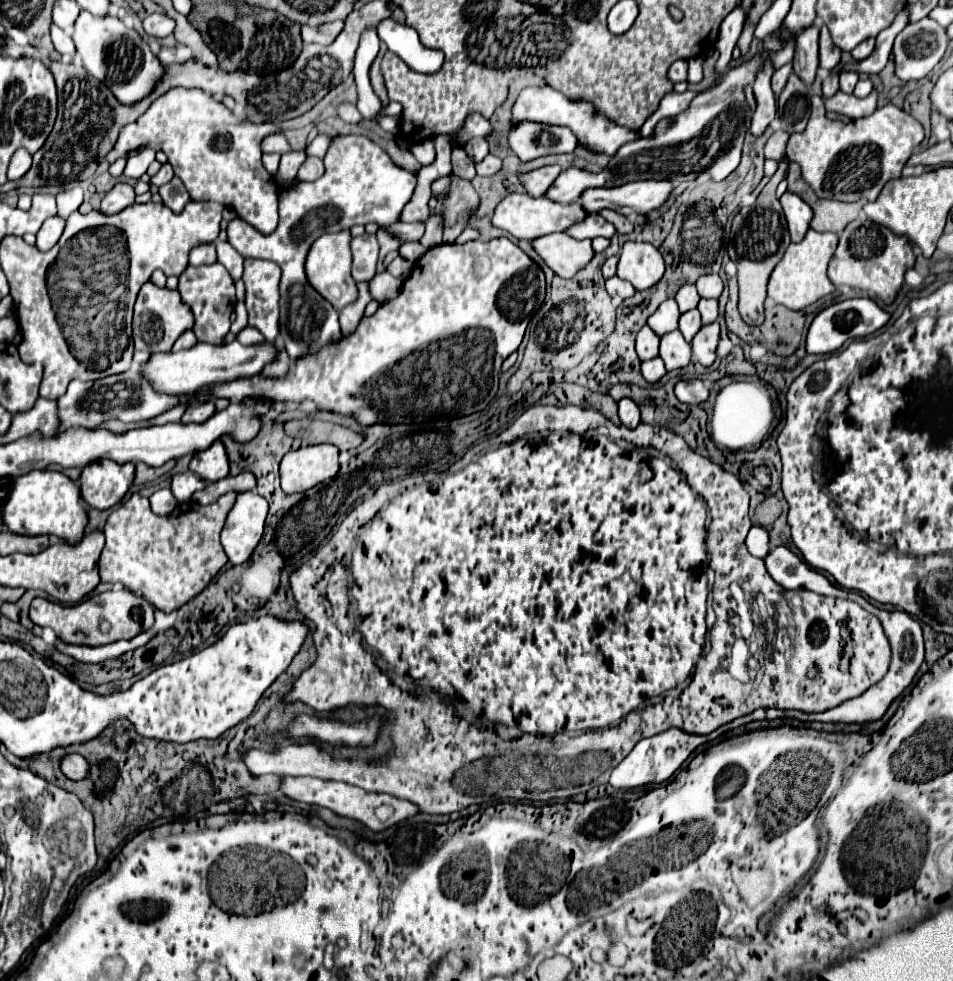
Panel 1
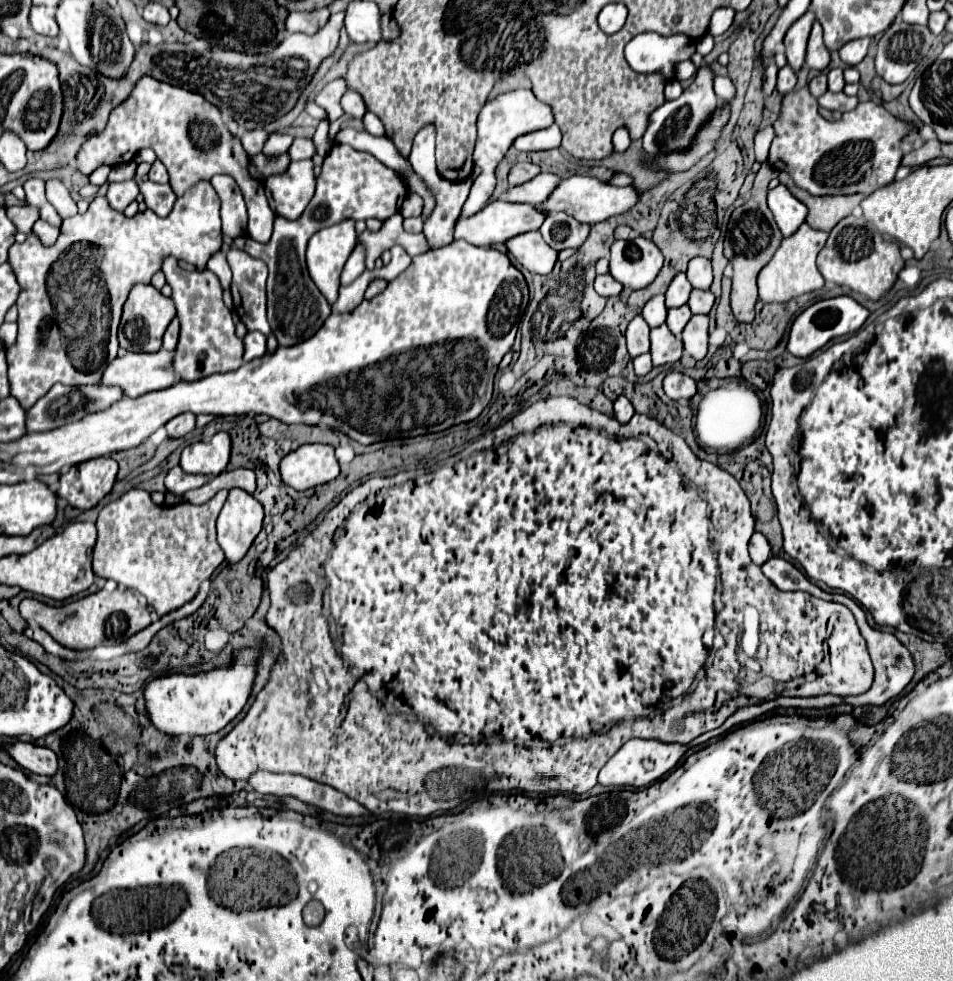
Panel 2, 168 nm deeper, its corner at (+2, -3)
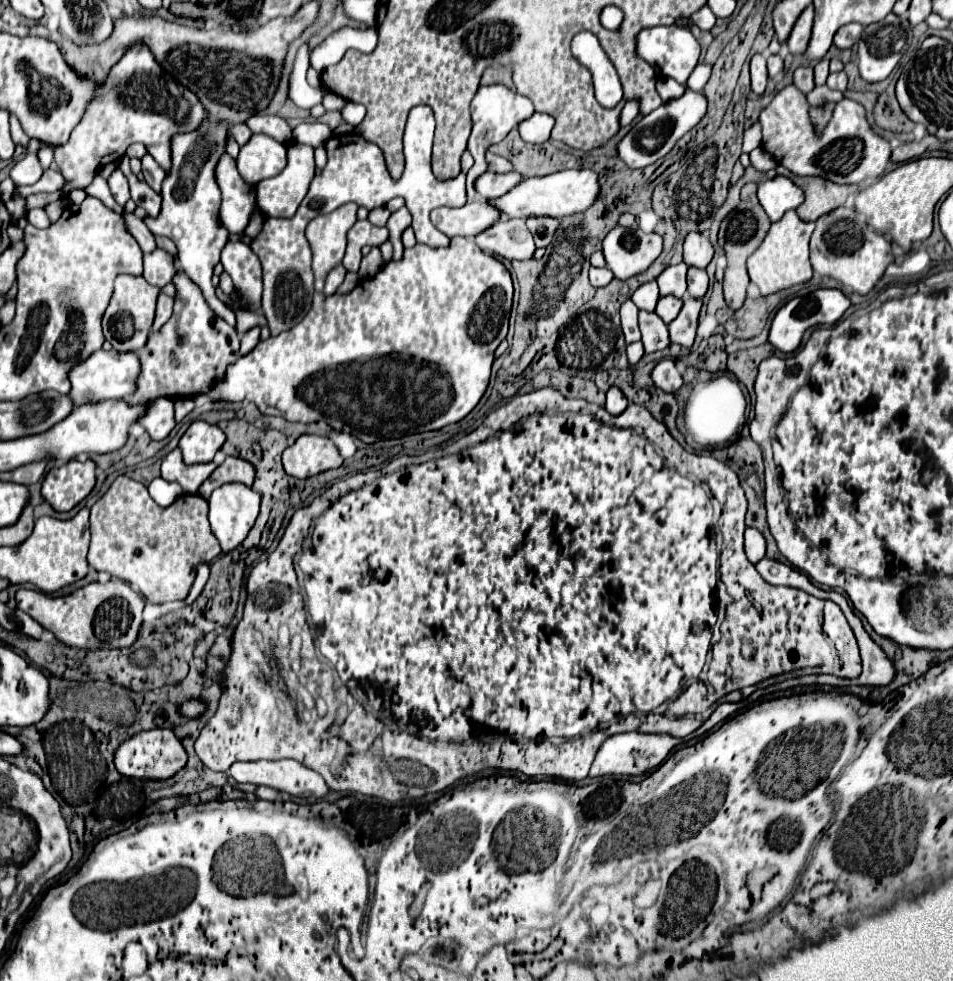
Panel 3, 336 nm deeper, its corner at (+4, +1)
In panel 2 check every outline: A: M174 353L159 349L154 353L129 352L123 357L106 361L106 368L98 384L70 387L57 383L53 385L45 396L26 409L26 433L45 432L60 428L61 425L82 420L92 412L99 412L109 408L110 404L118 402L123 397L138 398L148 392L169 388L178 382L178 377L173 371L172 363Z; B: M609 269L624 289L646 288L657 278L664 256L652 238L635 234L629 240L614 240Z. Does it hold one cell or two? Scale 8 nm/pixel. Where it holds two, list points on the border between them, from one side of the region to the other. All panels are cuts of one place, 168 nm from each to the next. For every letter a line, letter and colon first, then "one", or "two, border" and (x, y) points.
A: two, border (98, 384), (117, 386), (124, 396)
B: one

